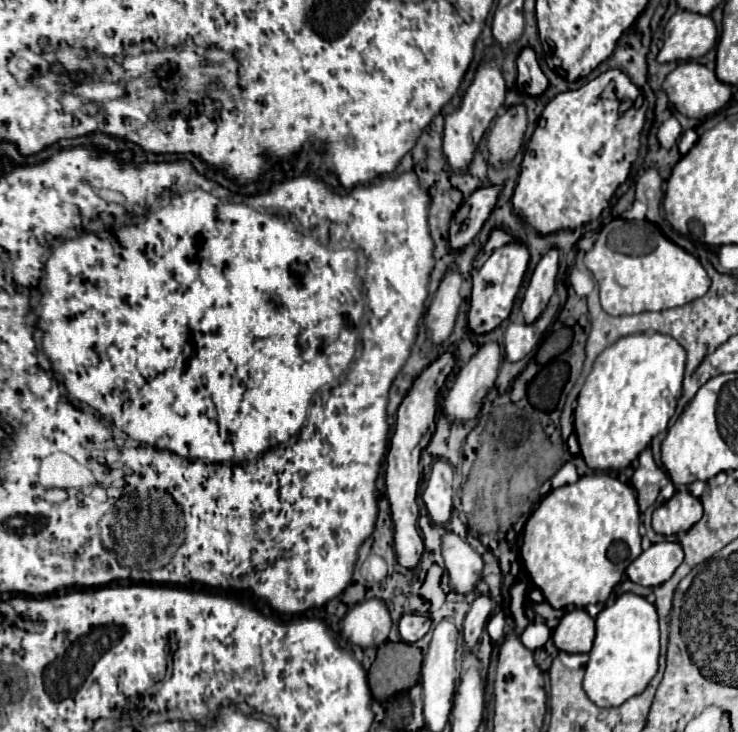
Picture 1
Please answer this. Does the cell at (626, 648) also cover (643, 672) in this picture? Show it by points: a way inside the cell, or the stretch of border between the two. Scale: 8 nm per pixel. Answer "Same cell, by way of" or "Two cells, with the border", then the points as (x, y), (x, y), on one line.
Same cell, by way of (646, 664)

